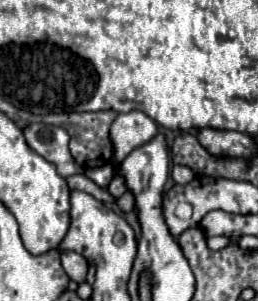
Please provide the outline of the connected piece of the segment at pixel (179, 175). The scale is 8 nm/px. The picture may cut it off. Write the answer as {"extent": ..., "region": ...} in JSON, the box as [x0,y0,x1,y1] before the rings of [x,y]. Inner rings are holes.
{"extent":[171,165,195,185],"region":[[[175,165],[175,167],[173,167],[173,171],[171,171],[171,177],[175,179],[175,183],[179,183],[179,185],[185,185],[185,183],[189,183],[191,179],[195,178],[195,173],[193,173],[191,169],[187,169],[187,167]]]}

